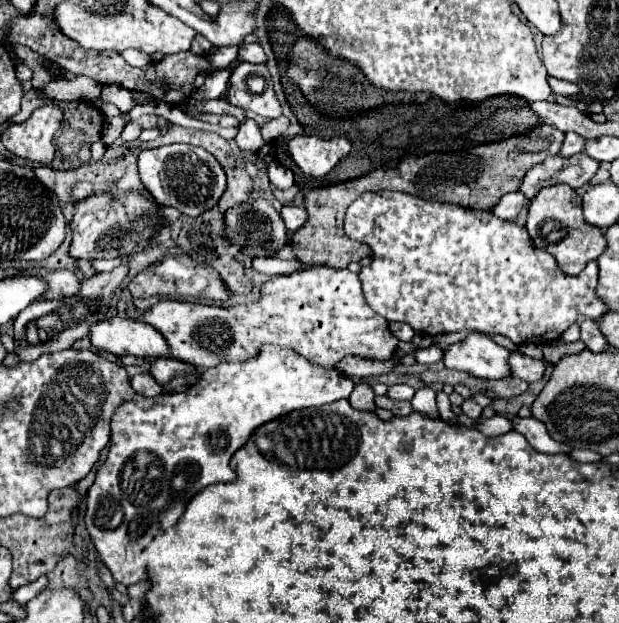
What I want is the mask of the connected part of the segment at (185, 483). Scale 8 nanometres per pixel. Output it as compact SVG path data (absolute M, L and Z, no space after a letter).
M266 345L252 361L224 363L216 369L204 369L202 379L182 393L160 393L152 399L134 395L130 401L122 403L112 415L108 457L98 467L96 481L86 493L88 503L84 515L92 543L112 577L124 585L138 583L146 577L146 565L140 557L144 547L160 529L168 529L178 521L186 503L202 487L236 479L236 473L230 467L230 457L240 445L244 445L244 441L248 441L248 433L252 433L256 425L272 421L292 409L320 407L338 399L348 399L352 389L354 381L342 377L336 369L308 365L308 361L292 349Z

